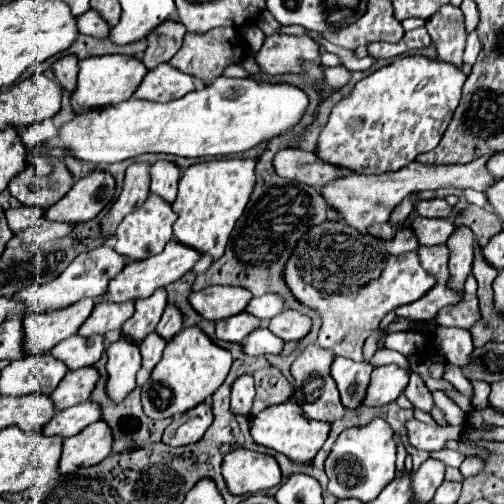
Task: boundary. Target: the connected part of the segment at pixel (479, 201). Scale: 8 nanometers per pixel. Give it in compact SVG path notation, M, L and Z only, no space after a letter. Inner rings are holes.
M464 189L464 197L467 202L484 207L488 204L487 198L483 192L478 192L472 189Z

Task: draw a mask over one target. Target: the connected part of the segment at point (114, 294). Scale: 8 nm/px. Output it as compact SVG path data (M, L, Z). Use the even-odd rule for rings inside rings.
M177 240L167 242L167 248L163 248L161 254L149 256L147 260L137 260L137 262L129 262L123 272L119 276L115 276L109 282L107 292L103 294L103 300L113 300L113 302L125 302L125 300L137 300L137 298L147 298L151 296L157 288L165 288L167 284L179 280L185 272L189 272L195 262L199 260L199 252L195 252L195 248L187 248L185 244L179 244Z

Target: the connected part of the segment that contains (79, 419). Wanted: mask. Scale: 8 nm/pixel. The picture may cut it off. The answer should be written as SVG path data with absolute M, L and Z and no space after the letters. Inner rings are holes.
M89 400L77 406L71 406L63 412L55 412L55 416L51 418L51 422L43 428L43 434L53 436L59 434L63 438L67 436L75 436L77 432L81 432L85 426L93 424L99 420L99 404L91 404Z

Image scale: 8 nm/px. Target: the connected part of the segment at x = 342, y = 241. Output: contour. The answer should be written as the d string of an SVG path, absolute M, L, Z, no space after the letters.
M327 220L313 226L299 240L287 262L285 282L295 298L319 310L323 324L317 344L337 356L361 362L363 342L379 328L381 318L397 306L419 300L435 284L435 278L421 270L417 252L405 252L401 256L387 254L373 236L363 238L363 234L343 220Z

